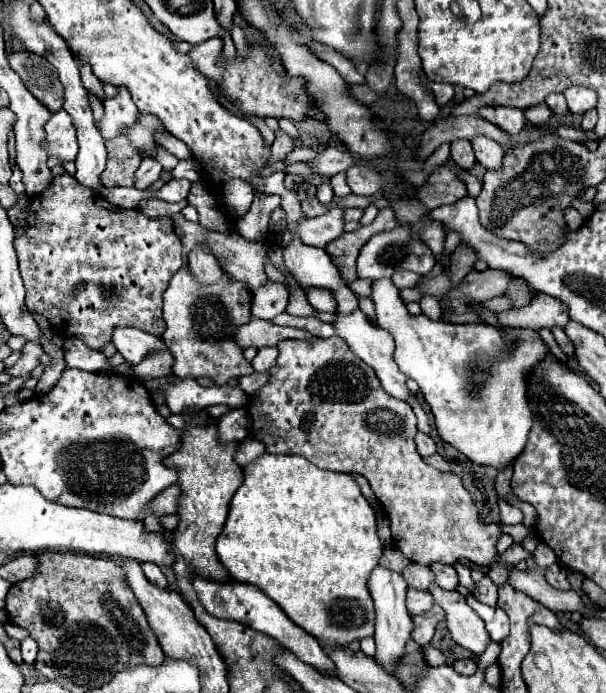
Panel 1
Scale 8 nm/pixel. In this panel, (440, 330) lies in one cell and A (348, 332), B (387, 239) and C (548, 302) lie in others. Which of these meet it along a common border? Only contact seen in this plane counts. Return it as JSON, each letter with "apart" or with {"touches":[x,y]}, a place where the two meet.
{"A":{"touches":[394,349]},"B":{"touches":[382,277]},"C":{"touches":[520,327]}}

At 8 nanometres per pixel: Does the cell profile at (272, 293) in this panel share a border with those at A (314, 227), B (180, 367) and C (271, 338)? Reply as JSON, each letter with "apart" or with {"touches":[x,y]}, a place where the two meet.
{"A":"apart","B":{"touches":[251,304]},"C":{"touches":[261,318]}}

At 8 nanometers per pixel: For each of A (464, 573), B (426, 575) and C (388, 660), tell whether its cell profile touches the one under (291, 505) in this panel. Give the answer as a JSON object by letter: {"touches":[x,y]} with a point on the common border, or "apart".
{"A":"apart","B":"apart","C":{"touches":[371,598]}}

